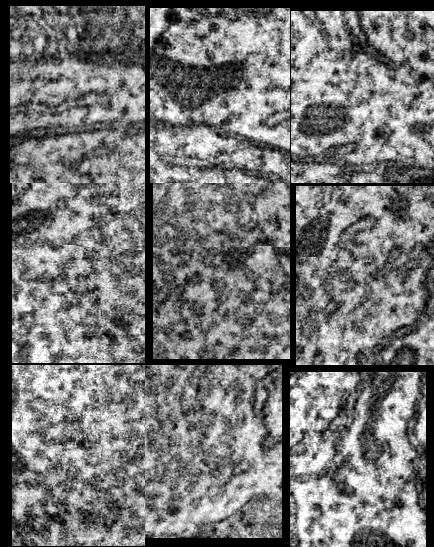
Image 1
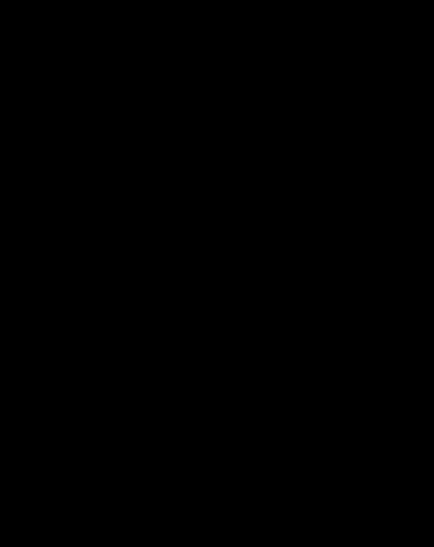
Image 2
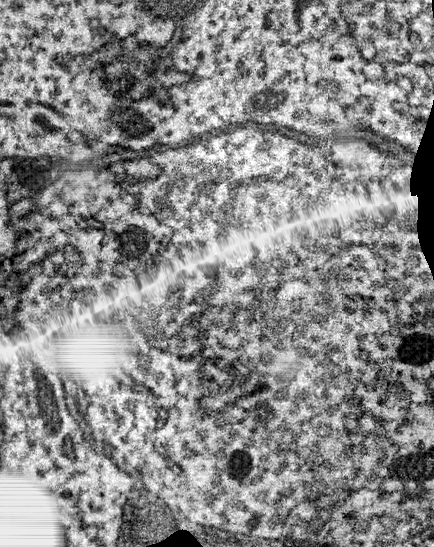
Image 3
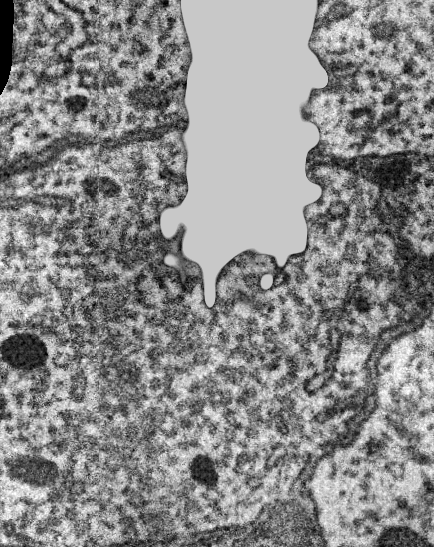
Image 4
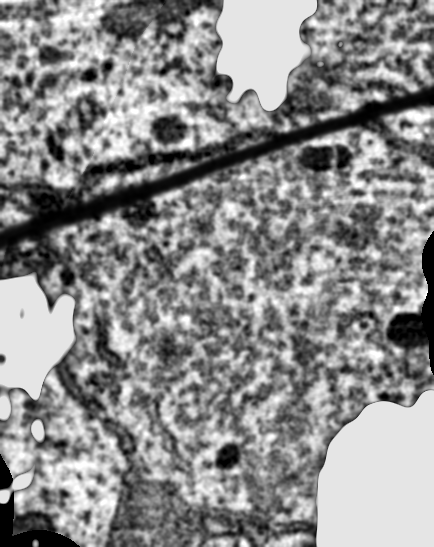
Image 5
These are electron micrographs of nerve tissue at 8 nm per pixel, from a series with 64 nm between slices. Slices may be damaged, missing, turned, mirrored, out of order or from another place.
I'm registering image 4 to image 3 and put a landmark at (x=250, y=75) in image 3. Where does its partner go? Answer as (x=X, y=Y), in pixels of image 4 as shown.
(x=176, y=73)

